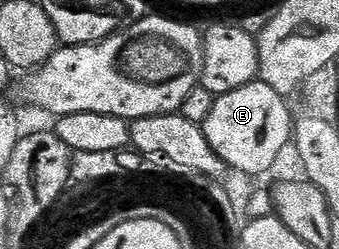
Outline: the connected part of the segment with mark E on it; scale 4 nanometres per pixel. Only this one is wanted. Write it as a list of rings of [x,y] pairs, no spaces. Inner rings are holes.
[[[261,79],[236,87],[236,91],[217,94],[208,119],[201,125],[208,139],[208,147],[220,155],[227,170],[246,173],[256,179],[266,173],[282,157],[286,145],[292,141],[292,117],[287,98],[280,96]]]

